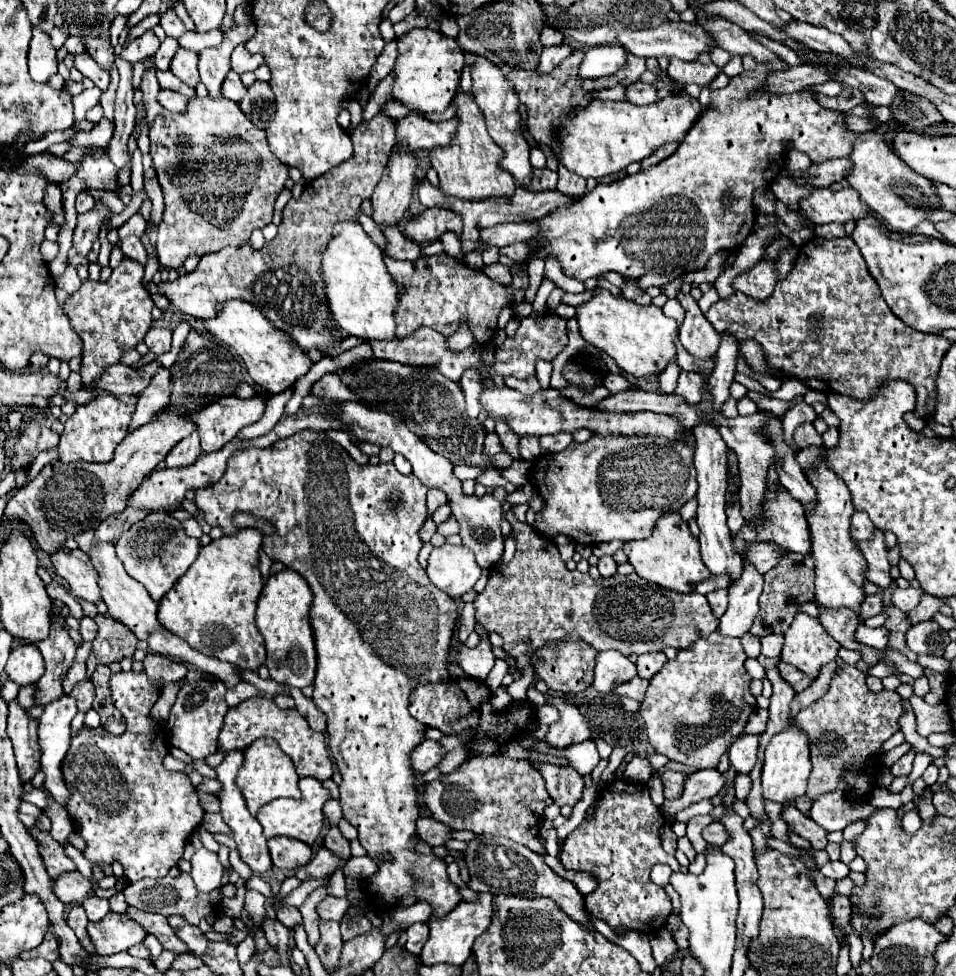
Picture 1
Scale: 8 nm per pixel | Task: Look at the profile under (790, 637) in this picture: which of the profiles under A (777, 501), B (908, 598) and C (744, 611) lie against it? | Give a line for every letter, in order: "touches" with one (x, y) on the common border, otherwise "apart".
A: apart
B: apart
C: apart

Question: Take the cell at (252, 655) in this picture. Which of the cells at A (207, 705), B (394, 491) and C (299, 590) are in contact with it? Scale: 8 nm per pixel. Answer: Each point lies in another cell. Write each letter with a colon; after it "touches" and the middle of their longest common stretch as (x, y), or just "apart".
A: apart
B: touches (232, 533)
C: touches (257, 626)

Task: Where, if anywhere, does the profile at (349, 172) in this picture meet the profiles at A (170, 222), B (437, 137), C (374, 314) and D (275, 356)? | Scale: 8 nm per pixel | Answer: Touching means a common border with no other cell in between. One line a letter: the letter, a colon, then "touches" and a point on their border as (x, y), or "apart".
A: touches (224, 247)
B: touches (395, 130)
C: touches (322, 272)
D: touches (257, 309)

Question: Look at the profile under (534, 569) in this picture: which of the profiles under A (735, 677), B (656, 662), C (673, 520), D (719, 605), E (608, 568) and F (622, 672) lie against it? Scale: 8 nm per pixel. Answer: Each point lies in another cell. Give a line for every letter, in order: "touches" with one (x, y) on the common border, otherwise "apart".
A: touches (697, 640)
B: touches (649, 652)
C: touches (661, 586)
D: touches (710, 608)
E: touches (609, 577)
F: touches (614, 650)

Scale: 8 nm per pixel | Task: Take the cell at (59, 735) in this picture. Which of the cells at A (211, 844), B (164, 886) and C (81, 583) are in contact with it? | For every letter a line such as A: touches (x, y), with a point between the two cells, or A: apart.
A: apart
B: apart
C: apart

